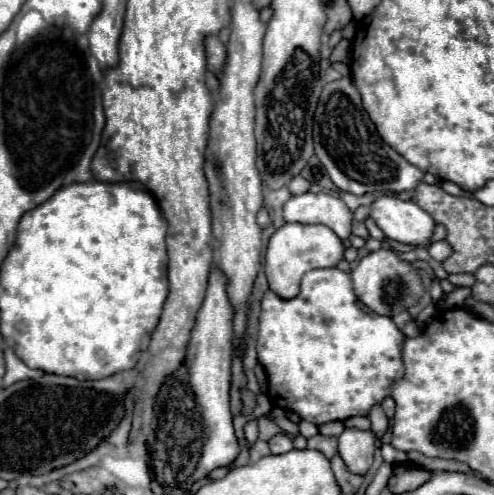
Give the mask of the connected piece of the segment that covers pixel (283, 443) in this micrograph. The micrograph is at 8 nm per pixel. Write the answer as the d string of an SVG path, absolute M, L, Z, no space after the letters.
M275 434L271 440L269 440L269 448L271 448L271 454L285 454L293 448L293 442L287 434Z

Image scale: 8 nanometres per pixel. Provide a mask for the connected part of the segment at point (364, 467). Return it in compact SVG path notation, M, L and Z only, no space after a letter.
M345 428L343 434L339 436L339 456L345 460L347 468L355 474L365 474L373 462L373 450L375 450L375 442L369 442L369 430L361 432L359 428Z

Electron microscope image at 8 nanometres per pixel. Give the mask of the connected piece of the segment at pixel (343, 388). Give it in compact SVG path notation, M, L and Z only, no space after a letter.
M319 268L303 276L301 292L291 298L279 298L271 288L263 294L259 314L257 356L267 374L267 396L273 406L293 410L311 424L345 420L349 416L365 416L371 406L389 396L389 386L401 378L403 362L403 332L387 316L377 316L365 308L353 294L351 276L339 268Z

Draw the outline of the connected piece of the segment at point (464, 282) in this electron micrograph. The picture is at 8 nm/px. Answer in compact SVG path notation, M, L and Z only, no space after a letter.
M450 274L448 280L457 287L472 287L475 283L475 278L471 274Z

